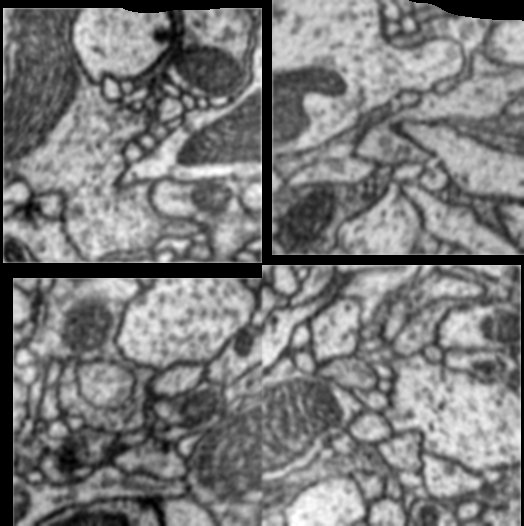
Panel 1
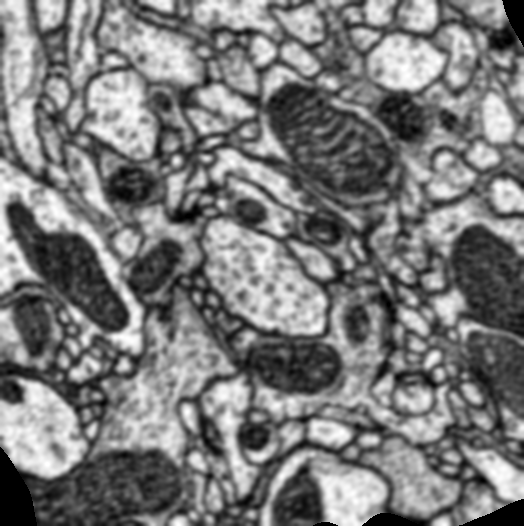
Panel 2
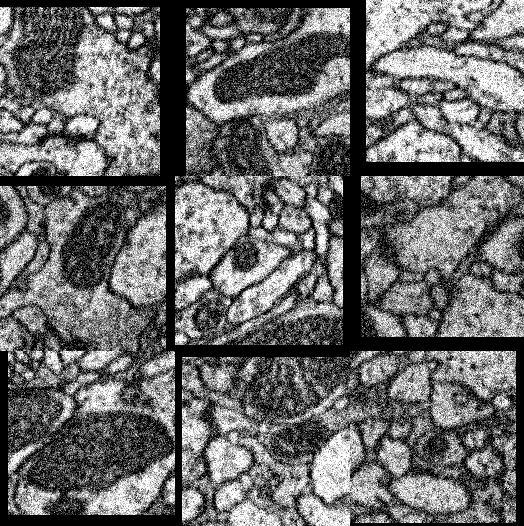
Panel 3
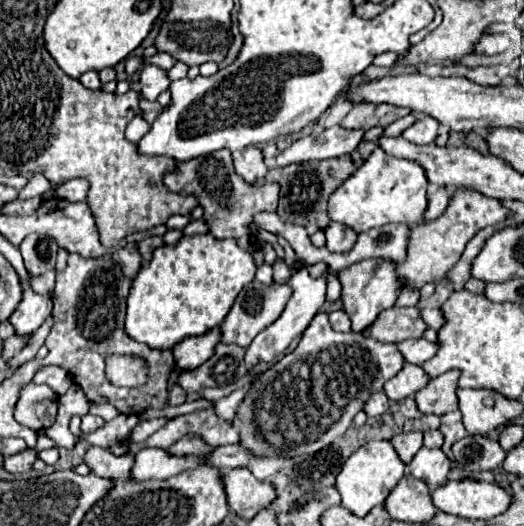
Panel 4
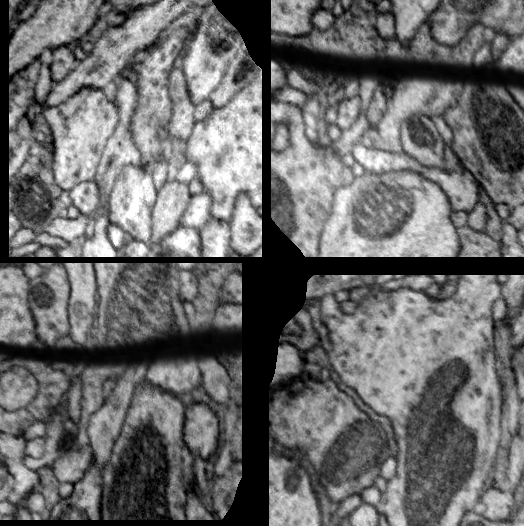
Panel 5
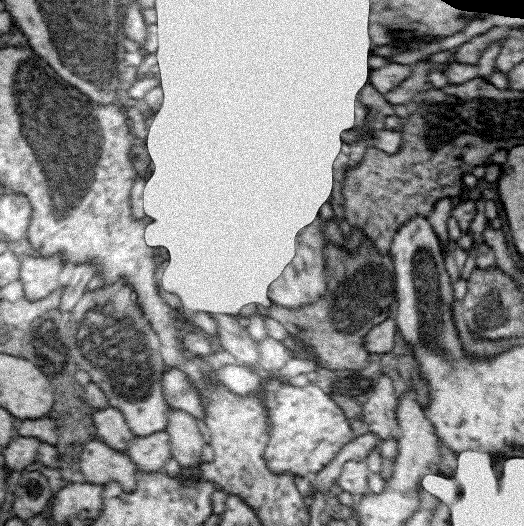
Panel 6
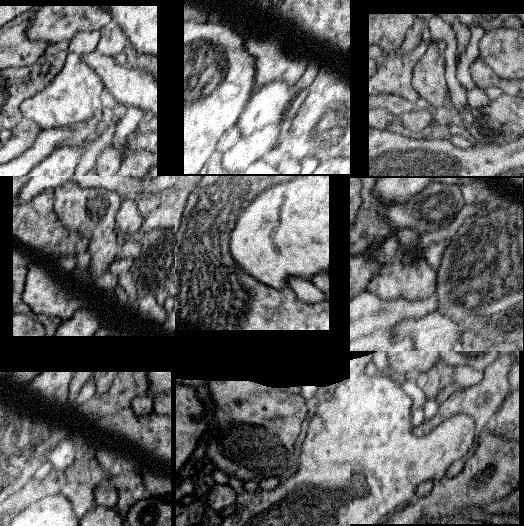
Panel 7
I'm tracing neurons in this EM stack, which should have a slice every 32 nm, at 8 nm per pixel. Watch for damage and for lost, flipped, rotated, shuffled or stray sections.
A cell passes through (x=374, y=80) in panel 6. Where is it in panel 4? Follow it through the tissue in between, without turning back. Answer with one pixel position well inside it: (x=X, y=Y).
(x=2, y=193)

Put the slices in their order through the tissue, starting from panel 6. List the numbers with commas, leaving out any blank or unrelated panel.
6, 3, 2, 4, 5, 1, 7

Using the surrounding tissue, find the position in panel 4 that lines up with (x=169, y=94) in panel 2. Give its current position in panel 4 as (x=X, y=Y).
(x=389, y=249)

